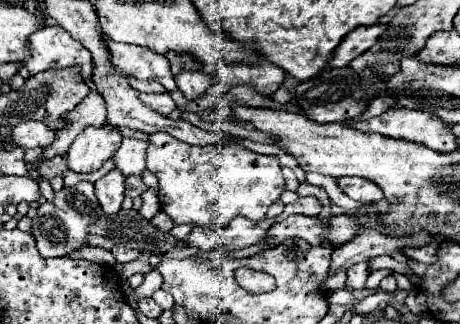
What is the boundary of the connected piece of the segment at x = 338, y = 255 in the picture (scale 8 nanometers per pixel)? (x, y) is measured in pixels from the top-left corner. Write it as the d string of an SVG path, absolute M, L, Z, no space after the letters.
M364 230L364 234L352 238L350 242L346 242L344 246L336 248L332 252L332 262L328 268L328 278L324 280L324 290L338 290L338 288L346 288L346 270L348 266L356 264L356 262L366 262L370 258L382 256L382 254L392 254L402 250L404 246L424 246L428 244L432 238L428 234L416 234L416 236L400 236L400 238L392 238L392 236L384 236L376 230Z

